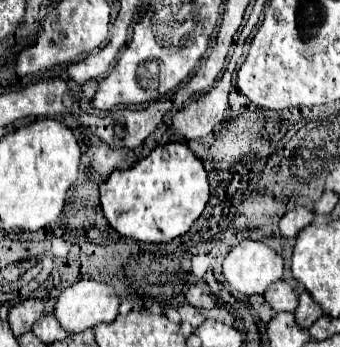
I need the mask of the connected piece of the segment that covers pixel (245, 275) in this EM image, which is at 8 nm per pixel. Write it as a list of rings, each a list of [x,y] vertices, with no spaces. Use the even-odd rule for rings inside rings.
[[[243,240],[227,254],[223,276],[229,286],[245,296],[265,294],[269,284],[281,280],[283,258],[263,242]]]

